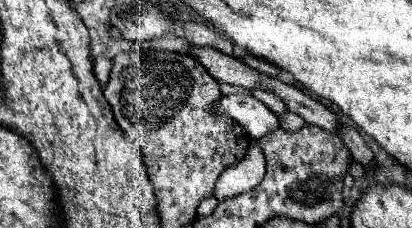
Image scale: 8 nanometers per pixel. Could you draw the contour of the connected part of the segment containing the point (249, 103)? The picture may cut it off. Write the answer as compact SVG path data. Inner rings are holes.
M249 90L223 96L221 104L217 104L217 112L229 114L247 130L249 136L257 140L279 128L279 116L265 108L265 104L259 102Z

